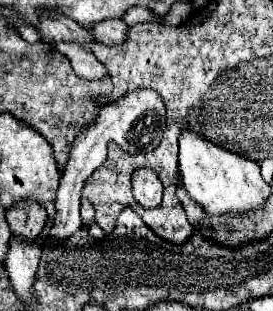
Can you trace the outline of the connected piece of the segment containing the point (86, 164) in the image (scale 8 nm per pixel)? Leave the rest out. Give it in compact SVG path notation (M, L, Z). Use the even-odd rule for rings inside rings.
M133 90L131 94L103 106L97 118L89 126L85 126L81 134L77 134L73 148L69 152L69 160L63 168L57 198L55 198L57 216L49 234L51 244L57 240L69 238L73 232L77 232L83 226L80 214L81 188L85 180L89 178L89 174L103 164L107 154L107 142L117 142L119 148L131 154L145 154L159 146L163 130L165 130L165 106L163 106L163 100L159 98L161 96L155 90Z

